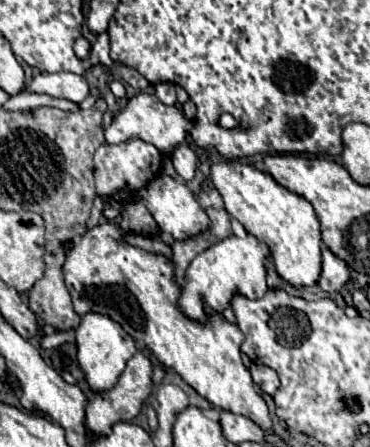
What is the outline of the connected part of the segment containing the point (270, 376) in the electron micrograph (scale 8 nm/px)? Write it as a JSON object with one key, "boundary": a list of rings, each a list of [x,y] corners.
{"boundary":[[[253,364],[249,368],[249,372],[253,376],[253,382],[261,388],[263,394],[269,394],[269,396],[277,394],[277,390],[279,390],[279,376],[271,368],[267,368],[263,364]]]}

